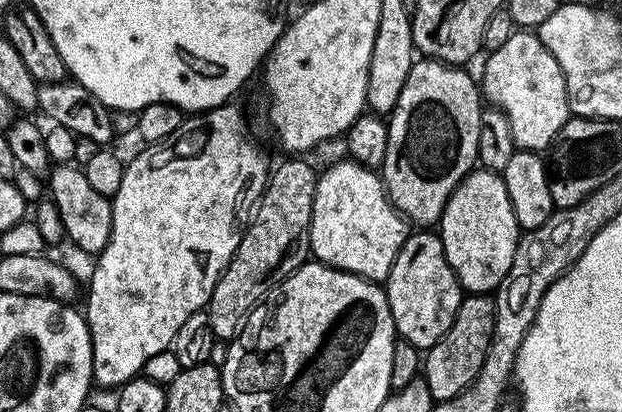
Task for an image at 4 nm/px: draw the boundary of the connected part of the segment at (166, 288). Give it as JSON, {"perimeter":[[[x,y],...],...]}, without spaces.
{"perimeter":[[[234,102],[221,104],[218,108],[209,108],[206,112],[187,115],[183,119],[180,130],[168,134],[168,138],[160,142],[146,144],[143,149],[134,161],[126,164],[124,182],[120,182],[120,190],[116,190],[116,194],[112,197],[110,205],[112,234],[108,238],[108,246],[104,246],[104,250],[96,257],[98,265],[95,266],[94,273],[90,276],[90,293],[86,296],[86,308],[84,307],[86,325],[90,331],[90,341],[92,341],[94,384],[97,387],[111,388],[111,390],[117,389],[139,375],[145,369],[148,358],[152,358],[152,354],[167,351],[173,345],[177,331],[184,325],[184,322],[209,305],[212,290],[222,276],[223,270],[230,264],[232,254],[238,249],[238,242],[242,239],[244,219],[242,220],[241,214],[238,213],[238,207],[242,204],[242,191],[245,188],[255,188],[255,190],[265,188],[272,171],[272,164],[266,161],[261,146],[250,137],[250,128],[246,125],[241,110],[234,105]]]}

